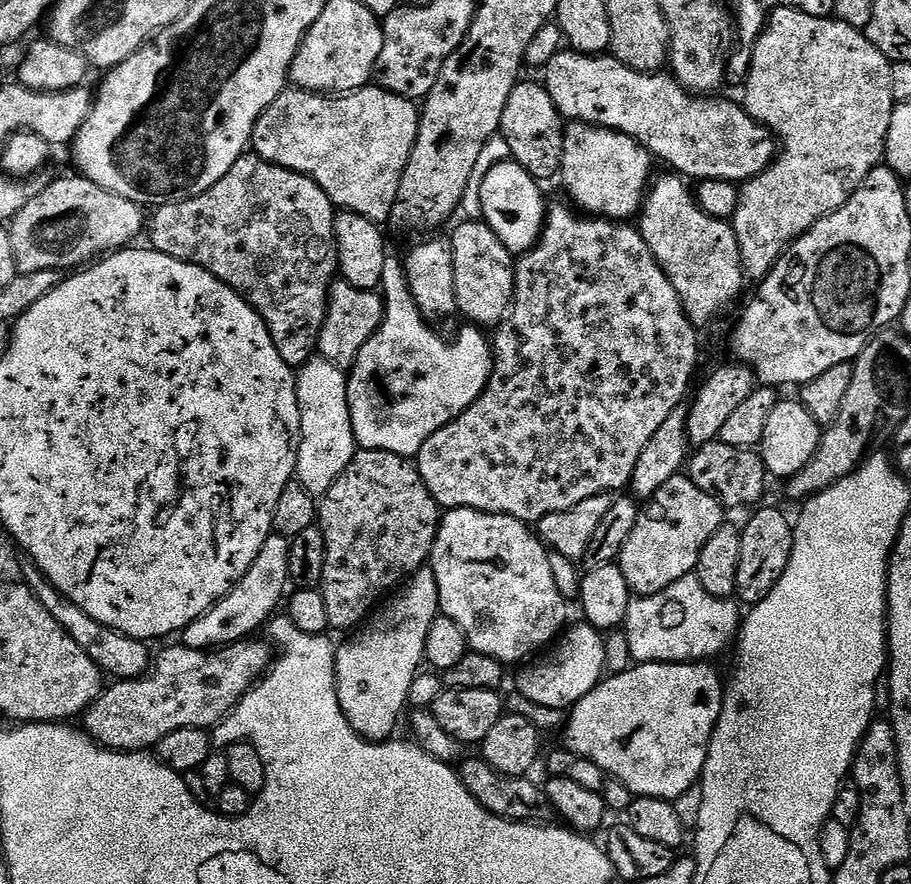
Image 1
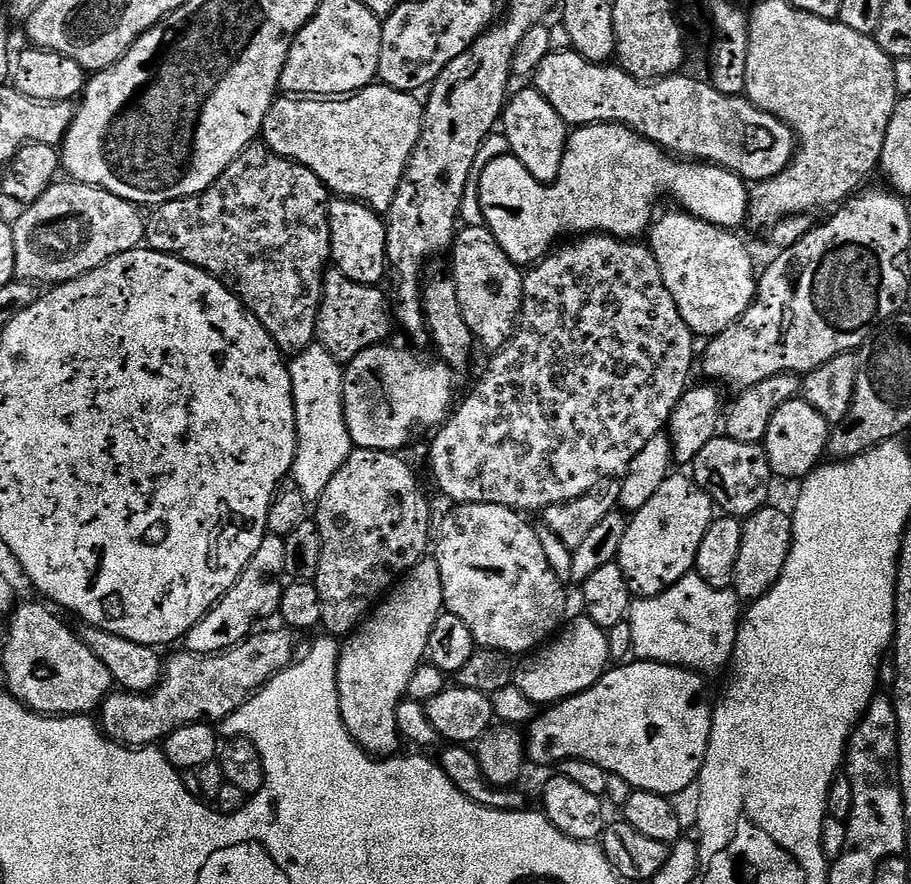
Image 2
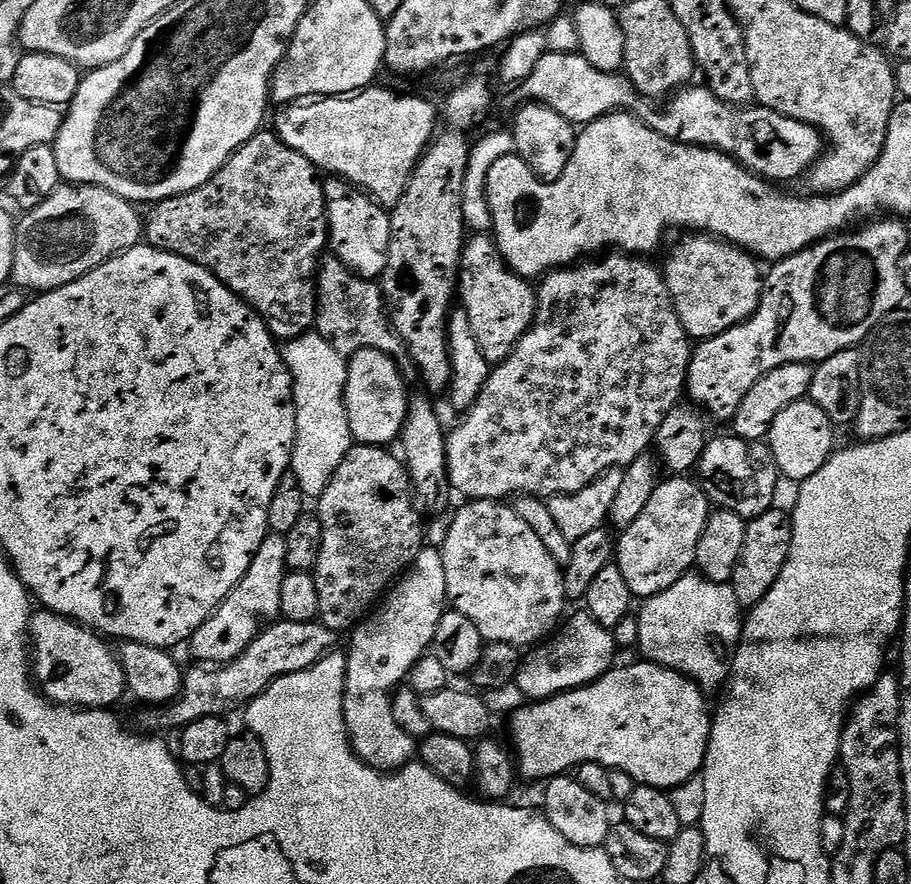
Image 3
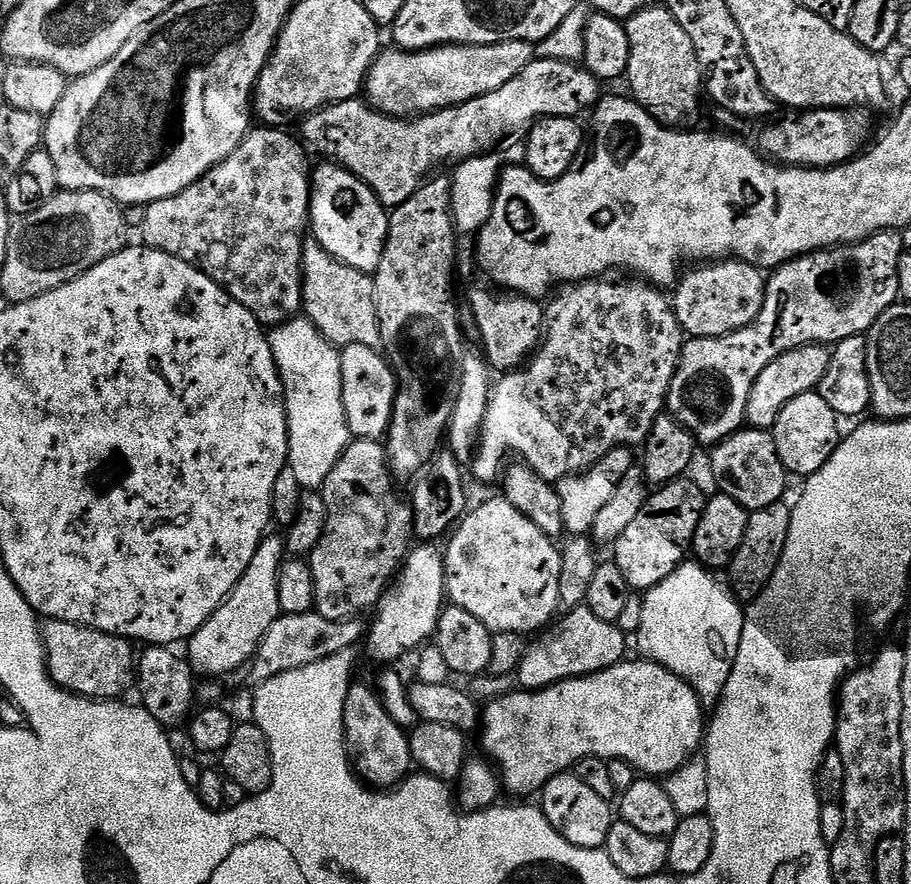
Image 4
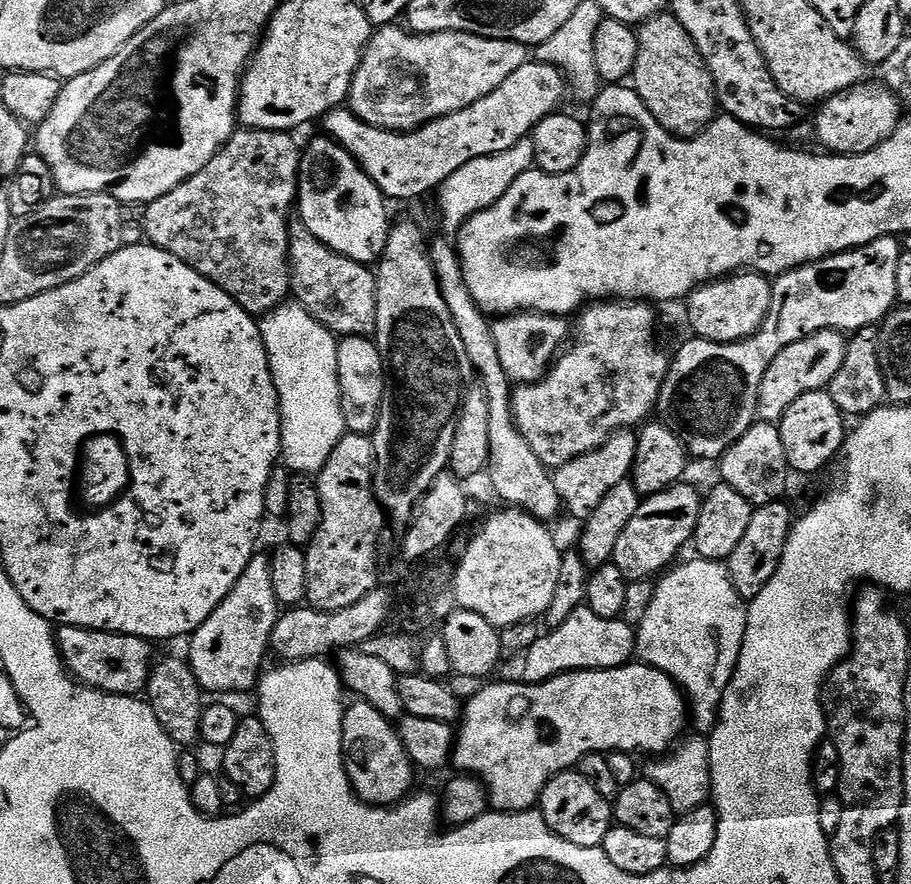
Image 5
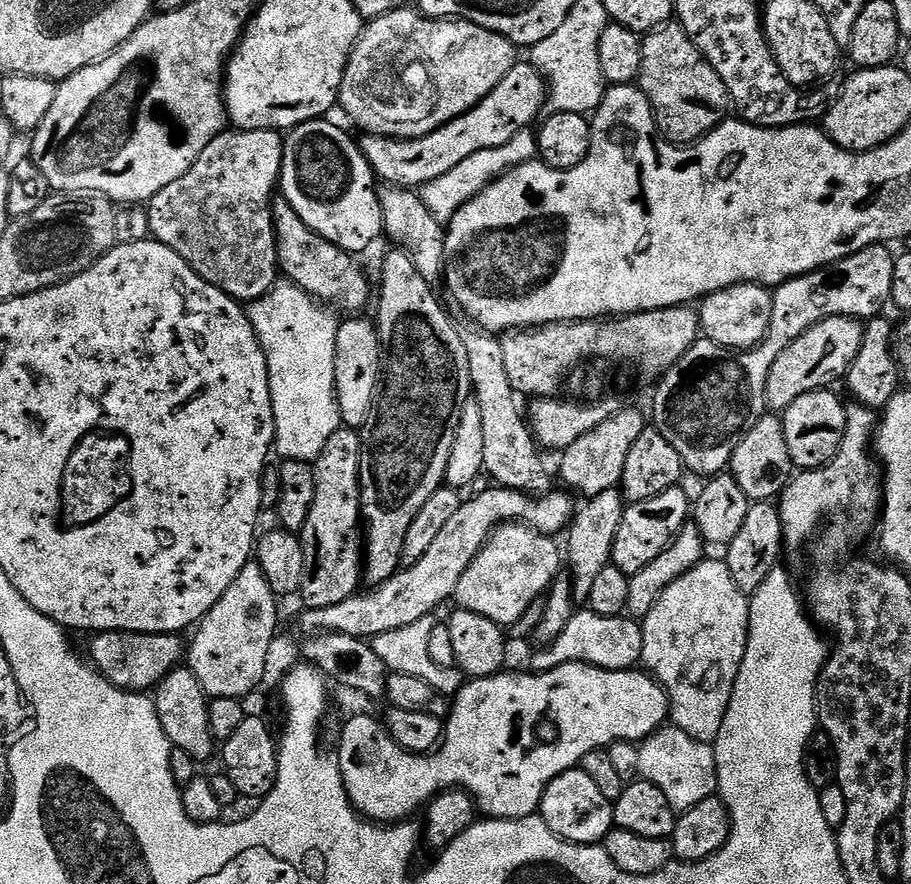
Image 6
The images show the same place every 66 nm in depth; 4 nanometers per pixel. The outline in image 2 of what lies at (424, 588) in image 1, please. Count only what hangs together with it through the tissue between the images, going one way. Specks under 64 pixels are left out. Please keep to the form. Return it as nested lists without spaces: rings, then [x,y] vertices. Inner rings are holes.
[[[425,558],[412,567],[412,571],[395,585],[391,595],[343,641],[336,667],[338,706],[346,730],[365,752],[377,758],[388,758],[401,751],[396,711],[406,696],[404,636],[427,638],[444,611],[438,562]]]

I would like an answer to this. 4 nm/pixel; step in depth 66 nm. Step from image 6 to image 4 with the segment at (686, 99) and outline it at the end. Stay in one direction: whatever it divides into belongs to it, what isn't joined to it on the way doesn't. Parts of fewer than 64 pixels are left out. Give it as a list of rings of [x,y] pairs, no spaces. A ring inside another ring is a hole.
[[[653,6],[650,8],[643,8],[641,12],[635,12],[632,16],[628,17],[626,21],[628,30],[628,37],[630,38],[630,66],[628,67],[628,74],[626,83],[628,83],[627,91],[630,93],[631,99],[635,100],[637,104],[641,104],[647,112],[654,117],[659,124],[665,126],[684,126],[691,116],[696,116],[700,112],[700,96],[702,100],[702,93],[705,91],[706,85],[704,82],[704,70],[698,62],[698,54],[694,50],[694,42],[690,42],[690,34],[686,34],[686,30],[682,30],[682,26],[678,26],[678,18],[674,18],[674,14],[667,6]]]

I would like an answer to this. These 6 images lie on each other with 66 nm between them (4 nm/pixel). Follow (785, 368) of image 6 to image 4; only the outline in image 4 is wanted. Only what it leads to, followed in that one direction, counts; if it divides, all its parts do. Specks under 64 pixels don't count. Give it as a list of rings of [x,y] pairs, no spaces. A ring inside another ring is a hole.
[[[804,344],[800,348],[774,358],[774,362],[770,362],[770,366],[766,366],[762,374],[758,374],[758,382],[754,382],[754,390],[750,390],[750,402],[746,402],[744,415],[747,427],[771,429],[778,414],[786,406],[786,402],[819,389],[822,378],[826,374],[826,366],[830,366],[831,357],[831,351],[823,344]]]

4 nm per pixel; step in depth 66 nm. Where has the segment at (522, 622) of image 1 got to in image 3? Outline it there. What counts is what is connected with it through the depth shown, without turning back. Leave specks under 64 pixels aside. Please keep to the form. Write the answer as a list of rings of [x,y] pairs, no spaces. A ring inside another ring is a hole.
[[[495,500],[465,505],[453,518],[442,543],[447,603],[466,614],[487,643],[539,645],[565,615],[562,566],[554,562],[538,534],[518,518],[515,507]]]

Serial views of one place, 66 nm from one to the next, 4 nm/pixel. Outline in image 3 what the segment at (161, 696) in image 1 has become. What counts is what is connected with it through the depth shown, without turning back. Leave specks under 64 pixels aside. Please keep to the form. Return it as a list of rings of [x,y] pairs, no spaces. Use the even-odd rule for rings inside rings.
[[[281,619],[279,622],[269,623],[260,635],[254,638],[254,642],[250,642],[250,646],[246,646],[246,650],[242,654],[238,654],[236,660],[231,660],[228,664],[193,663],[193,668],[189,667],[185,671],[184,685],[180,687],[180,695],[172,701],[170,706],[156,706],[151,710],[144,710],[140,716],[140,724],[144,727],[141,729],[156,730],[152,728],[168,728],[173,724],[176,730],[180,730],[185,725],[197,722],[198,719],[207,716],[223,717],[231,708],[236,708],[239,704],[247,705],[256,696],[262,695],[280,676],[289,676],[314,666],[327,652],[333,651],[337,647],[336,640],[338,640],[337,633],[330,631],[325,624],[316,620],[290,622]]]

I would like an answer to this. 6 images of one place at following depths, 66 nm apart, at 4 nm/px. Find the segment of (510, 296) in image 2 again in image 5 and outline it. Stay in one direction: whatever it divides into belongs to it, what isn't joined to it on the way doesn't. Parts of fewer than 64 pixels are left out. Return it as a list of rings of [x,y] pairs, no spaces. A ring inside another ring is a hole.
[[[514,312],[492,320],[494,346],[506,378],[513,385],[533,384],[540,380],[552,366],[558,353],[569,343],[570,324],[565,317],[548,316],[545,312]]]

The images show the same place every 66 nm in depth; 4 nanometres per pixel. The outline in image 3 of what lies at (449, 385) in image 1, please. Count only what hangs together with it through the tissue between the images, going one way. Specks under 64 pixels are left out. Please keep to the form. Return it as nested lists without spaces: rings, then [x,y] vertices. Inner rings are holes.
[[[358,350],[348,360],[348,377],[346,378],[346,390],[344,391],[344,401],[346,402],[346,410],[348,411],[348,421],[350,422],[350,430],[352,431],[352,438],[356,444],[375,444],[377,446],[391,445],[391,440],[394,441],[401,435],[404,428],[404,420],[407,418],[408,401],[410,399],[410,392],[404,389],[404,380],[400,377],[400,372],[396,369],[397,361],[393,357],[388,356],[384,352],[378,350]]]

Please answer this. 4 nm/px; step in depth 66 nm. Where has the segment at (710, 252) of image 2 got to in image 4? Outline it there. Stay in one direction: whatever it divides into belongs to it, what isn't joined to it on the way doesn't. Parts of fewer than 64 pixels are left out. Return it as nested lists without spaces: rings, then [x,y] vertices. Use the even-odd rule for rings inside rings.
[[[725,258],[693,267],[685,271],[675,285],[676,317],[685,333],[698,340],[737,332],[758,318],[764,305],[765,287],[765,273],[739,258]]]

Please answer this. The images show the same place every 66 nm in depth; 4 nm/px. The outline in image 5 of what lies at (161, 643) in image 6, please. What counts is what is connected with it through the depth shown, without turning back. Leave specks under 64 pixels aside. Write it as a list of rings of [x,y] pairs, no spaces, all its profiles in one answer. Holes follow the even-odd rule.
[[[63,626],[56,632],[56,646],[69,676],[81,684],[115,696],[139,697],[147,689],[153,645],[140,636]]]

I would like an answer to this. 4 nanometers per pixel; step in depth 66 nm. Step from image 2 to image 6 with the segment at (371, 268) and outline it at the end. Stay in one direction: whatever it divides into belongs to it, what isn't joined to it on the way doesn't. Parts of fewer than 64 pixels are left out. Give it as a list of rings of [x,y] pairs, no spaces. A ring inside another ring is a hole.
[[[328,118],[311,120],[299,124],[284,136],[278,188],[285,202],[298,214],[298,218],[302,218],[302,222],[306,222],[306,226],[310,226],[310,230],[346,252],[361,254],[360,252],[366,251],[376,239],[381,239],[384,231],[378,181],[361,152],[359,143],[355,139],[352,141],[338,125],[331,124],[330,121]]]

